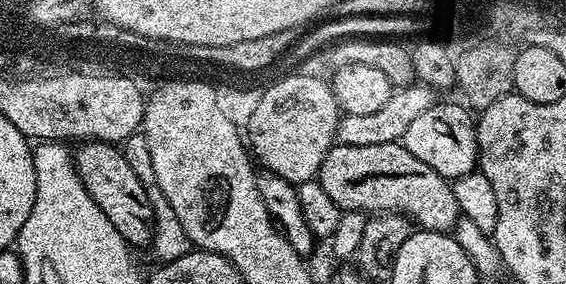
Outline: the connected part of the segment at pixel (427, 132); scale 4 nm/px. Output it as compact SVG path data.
M437 102L432 105L410 123L402 143L406 150L410 150L410 154L414 154L414 158L426 162L430 170L434 170L449 182L458 179L462 174L477 171L476 125L473 113L463 103Z

